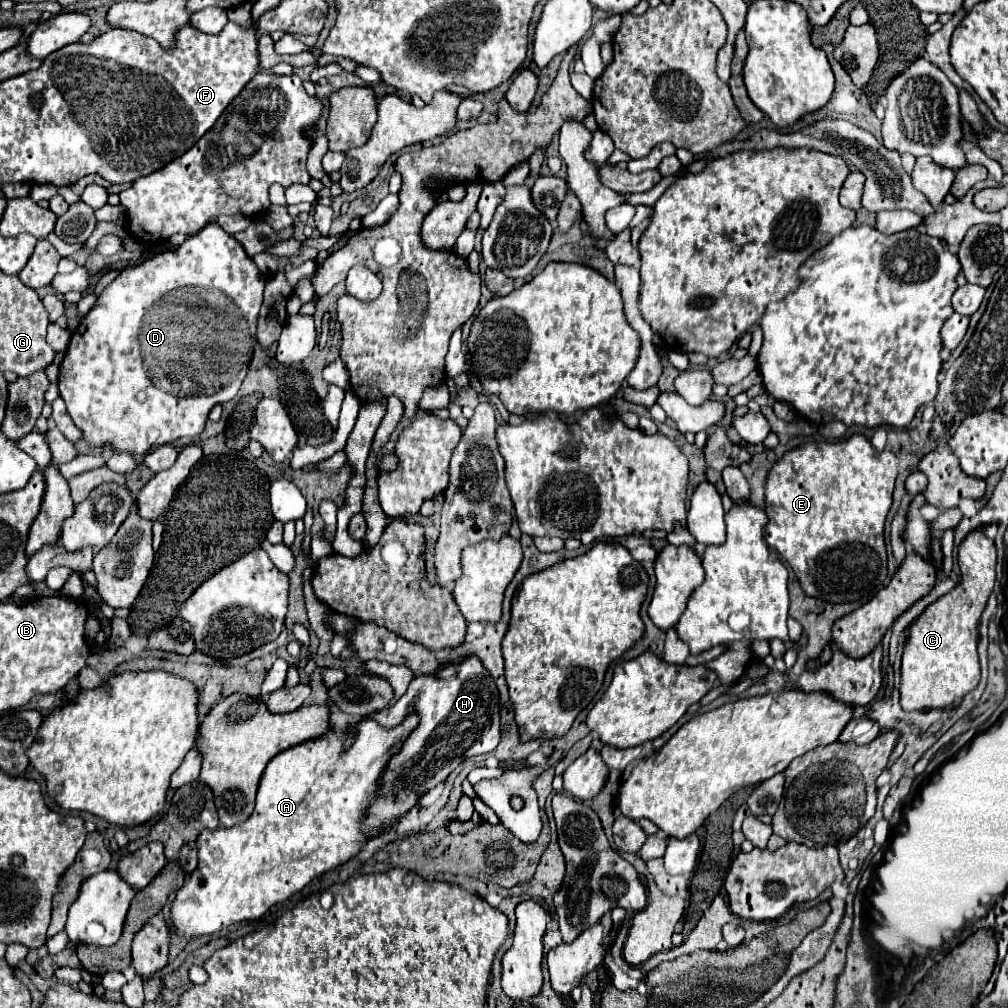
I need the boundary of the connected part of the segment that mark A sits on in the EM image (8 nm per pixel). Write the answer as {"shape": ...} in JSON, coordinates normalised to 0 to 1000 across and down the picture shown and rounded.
{"shape":[[[406,710],[392,722],[376,722],[370,714],[362,714],[354,720],[354,734],[344,746],[340,746],[340,734],[350,726],[348,722],[338,728],[328,724],[328,730],[322,730],[320,734],[307,734],[305,738],[297,738],[273,750],[261,766],[249,812],[231,821],[201,823],[197,827],[195,863],[188,867],[170,901],[176,925],[180,929],[193,931],[217,925],[233,915],[255,913],[269,899],[283,895],[287,889],[297,885],[313,869],[350,851],[366,833],[358,825],[356,815],[360,804],[374,788],[376,766],[380,764],[380,758],[384,758],[384,754],[398,742],[400,734],[404,734],[414,716],[414,710]]]}

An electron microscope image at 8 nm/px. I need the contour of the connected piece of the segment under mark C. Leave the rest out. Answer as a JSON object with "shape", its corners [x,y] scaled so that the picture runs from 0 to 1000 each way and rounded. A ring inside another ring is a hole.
{"shape":[[[965,526],[951,542],[951,579],[930,597],[918,603],[918,607],[902,621],[902,633],[894,653],[894,679],[892,690],[896,704],[920,704],[920,702],[943,702],[949,700],[955,690],[971,679],[971,651],[969,631],[971,613],[979,599],[979,593],[987,577],[987,540],[975,526]]]}

